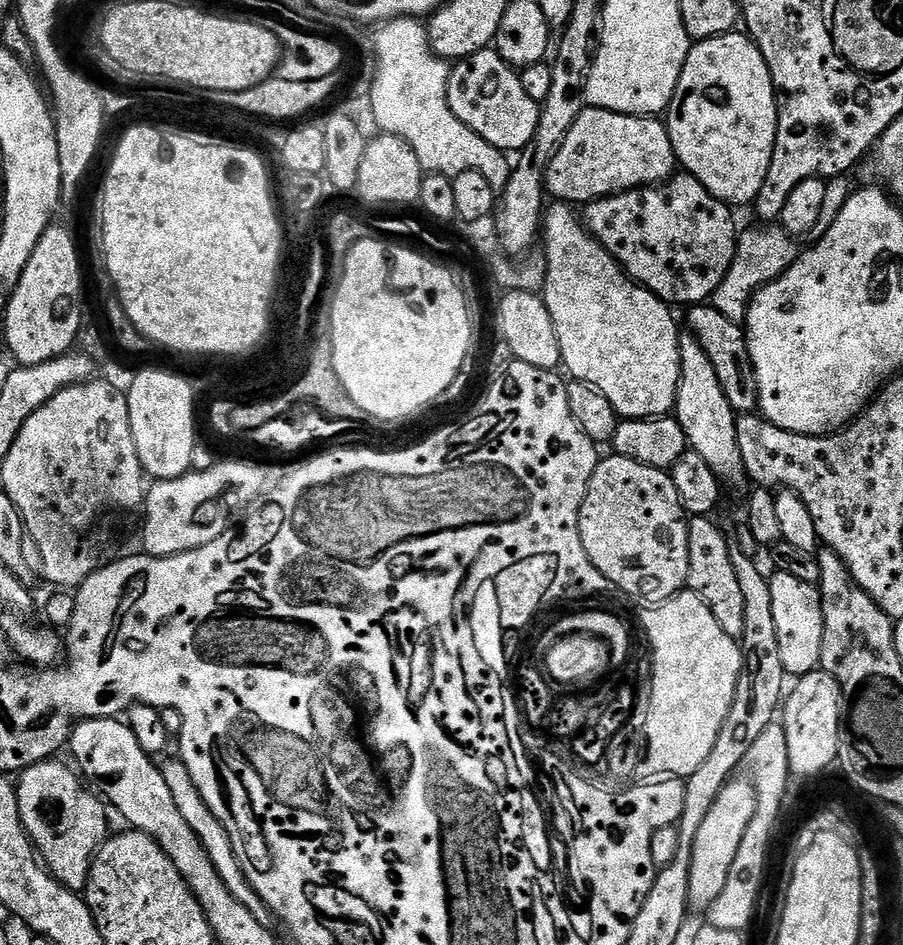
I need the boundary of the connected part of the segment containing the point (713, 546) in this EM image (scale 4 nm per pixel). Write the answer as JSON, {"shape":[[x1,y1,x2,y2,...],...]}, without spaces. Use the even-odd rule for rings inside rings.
{"shape":[[694,516,688,520,688,582,687,587,698,593,702,602,710,606,710,614,718,618,718,626,726,634,740,637,746,626,746,609,742,602,742,589,734,574,734,562,730,558,730,540,715,524,715,519]]}

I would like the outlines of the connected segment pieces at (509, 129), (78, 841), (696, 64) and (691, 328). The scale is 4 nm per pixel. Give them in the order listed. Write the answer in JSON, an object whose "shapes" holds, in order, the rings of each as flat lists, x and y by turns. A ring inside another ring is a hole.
{"shapes":[[[492,46,478,50,451,65,448,73,448,101,450,110,454,110,457,118,466,122,466,126,470,126,474,134,486,138,490,146,499,148,505,154,519,153,528,145,530,138,534,138,534,130,538,130,540,105,534,102,534,98,530,98,530,94,526,94,520,81,520,72,505,62]],[[49,758,25,768,19,773,16,784,18,810,32,845,40,853,52,877,65,884,71,892,79,893,83,893,88,884,96,852,110,835,109,809,105,801,87,786,77,769,72,766,67,768,60,758]],[[733,30,693,43,666,113,674,154,679,167,687,175,698,178,698,182,702,182,702,186,706,186,706,190,710,190,710,194,723,204,751,205,758,190,762,190,762,182,766,182,766,170,770,170,779,117,772,75,766,66,766,58,762,58,762,50,752,41,751,36]],[[708,302,693,304,687,309,687,312,687,331,696,336,702,350,706,350,706,358,710,358,714,371,718,373,718,382,722,382,722,390,726,390,726,398,730,398,732,409,738,414,755,413,760,407,760,391,758,390,758,378,754,374,754,362,750,356,747,331,741,325,730,322,730,318,726,318,726,314,722,314]]]}

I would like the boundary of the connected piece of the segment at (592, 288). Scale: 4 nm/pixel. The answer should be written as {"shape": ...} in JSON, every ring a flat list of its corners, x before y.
{"shape":[[556,202,545,211,542,217,542,244,543,240,542,295,558,334,563,371,572,380,586,382,606,394,617,417,650,420,669,415,676,406,680,381,681,329,676,328,673,309,658,299,649,288,643,288,624,273,619,262,584,227,573,205]]}

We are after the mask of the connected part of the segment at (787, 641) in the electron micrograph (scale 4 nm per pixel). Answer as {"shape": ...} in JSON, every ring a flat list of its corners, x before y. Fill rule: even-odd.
{"shape":[[776,570,771,573,768,585,770,586,770,599,774,609,774,627,778,630,778,654,782,657,782,666,789,677,799,678,817,671,822,658,822,602,820,589,810,582,802,582,802,578,794,578,794,574]]}

